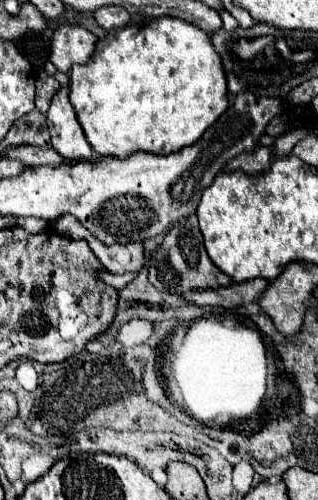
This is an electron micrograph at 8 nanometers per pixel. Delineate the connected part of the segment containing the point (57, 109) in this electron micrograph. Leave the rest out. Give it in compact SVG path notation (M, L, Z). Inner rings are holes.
M60 87L52 97L48 109L48 129L52 137L52 147L68 161L90 159L92 147L82 135L82 127L76 121L74 109L68 103L68 87Z

